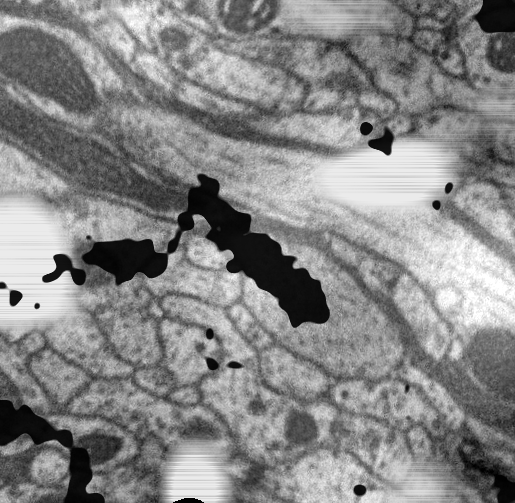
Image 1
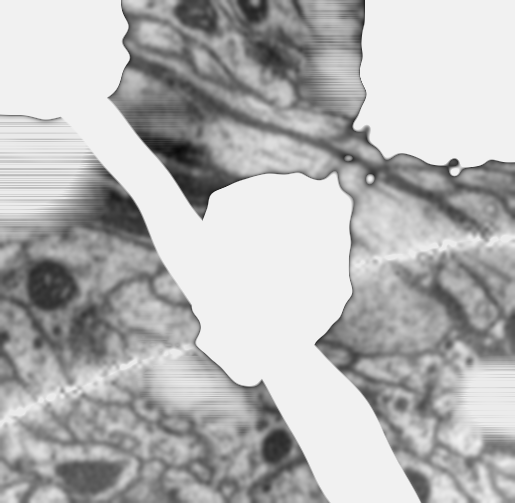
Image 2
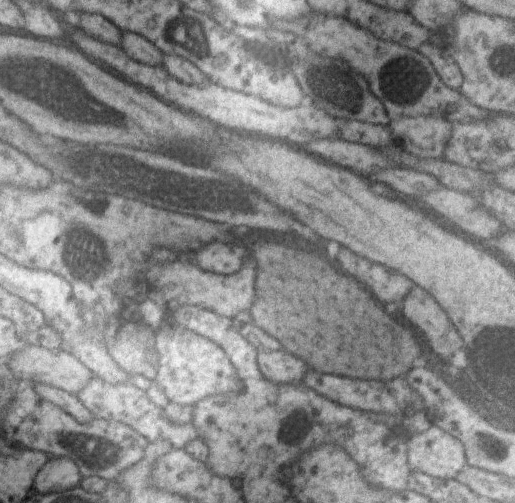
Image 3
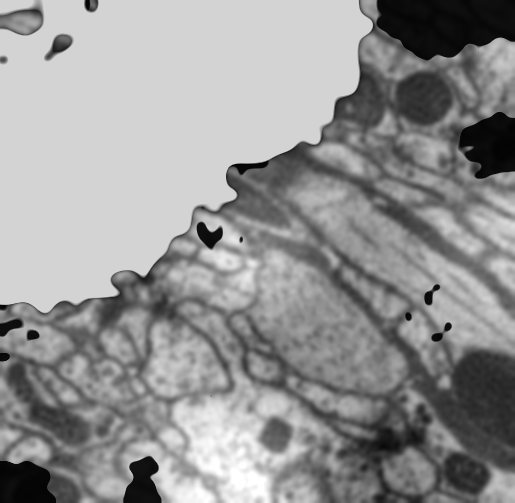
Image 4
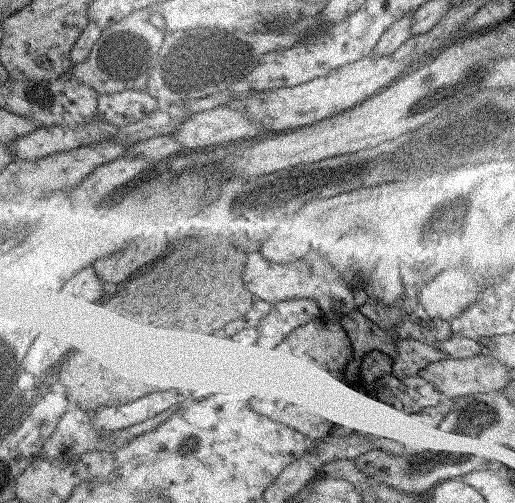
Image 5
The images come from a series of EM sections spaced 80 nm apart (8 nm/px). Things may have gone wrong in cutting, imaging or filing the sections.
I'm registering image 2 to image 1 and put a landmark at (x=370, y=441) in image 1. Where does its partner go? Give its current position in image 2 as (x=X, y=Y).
(x=400, y=404)

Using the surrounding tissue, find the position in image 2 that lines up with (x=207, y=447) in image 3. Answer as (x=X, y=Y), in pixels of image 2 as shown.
(x=199, y=461)

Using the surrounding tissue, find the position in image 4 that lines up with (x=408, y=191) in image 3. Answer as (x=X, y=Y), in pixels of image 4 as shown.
(x=414, y=208)

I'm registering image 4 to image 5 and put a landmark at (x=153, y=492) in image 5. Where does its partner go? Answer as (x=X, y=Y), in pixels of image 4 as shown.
(x=303, y=485)

